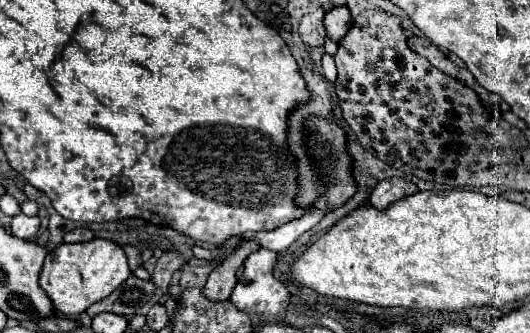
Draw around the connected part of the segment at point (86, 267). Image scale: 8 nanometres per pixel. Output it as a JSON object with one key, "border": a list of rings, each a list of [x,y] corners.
{"border":[[[90,239],[84,243],[62,243],[52,249],[44,259],[38,283],[58,313],[78,315],[92,303],[108,297],[128,275],[128,261],[120,245],[108,239]]]}

